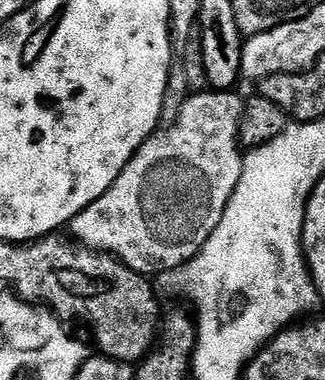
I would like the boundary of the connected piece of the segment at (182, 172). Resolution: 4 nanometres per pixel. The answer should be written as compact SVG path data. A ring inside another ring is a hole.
M237 91L190 95L183 103L183 111L179 111L179 119L152 133L109 190L75 215L72 236L88 249L109 253L133 273L160 275L187 264L200 253L215 227L219 227L219 219L223 219L223 211L241 178L243 150L237 140L237 125L244 109L245 101Z

